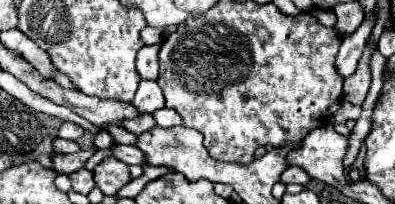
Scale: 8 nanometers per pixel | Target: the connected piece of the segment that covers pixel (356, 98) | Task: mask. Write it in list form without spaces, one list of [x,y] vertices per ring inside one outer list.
[[[367,45],[357,71],[345,81],[345,99],[353,105],[361,105],[369,91],[369,83],[371,83],[371,73],[369,73],[369,45]]]

